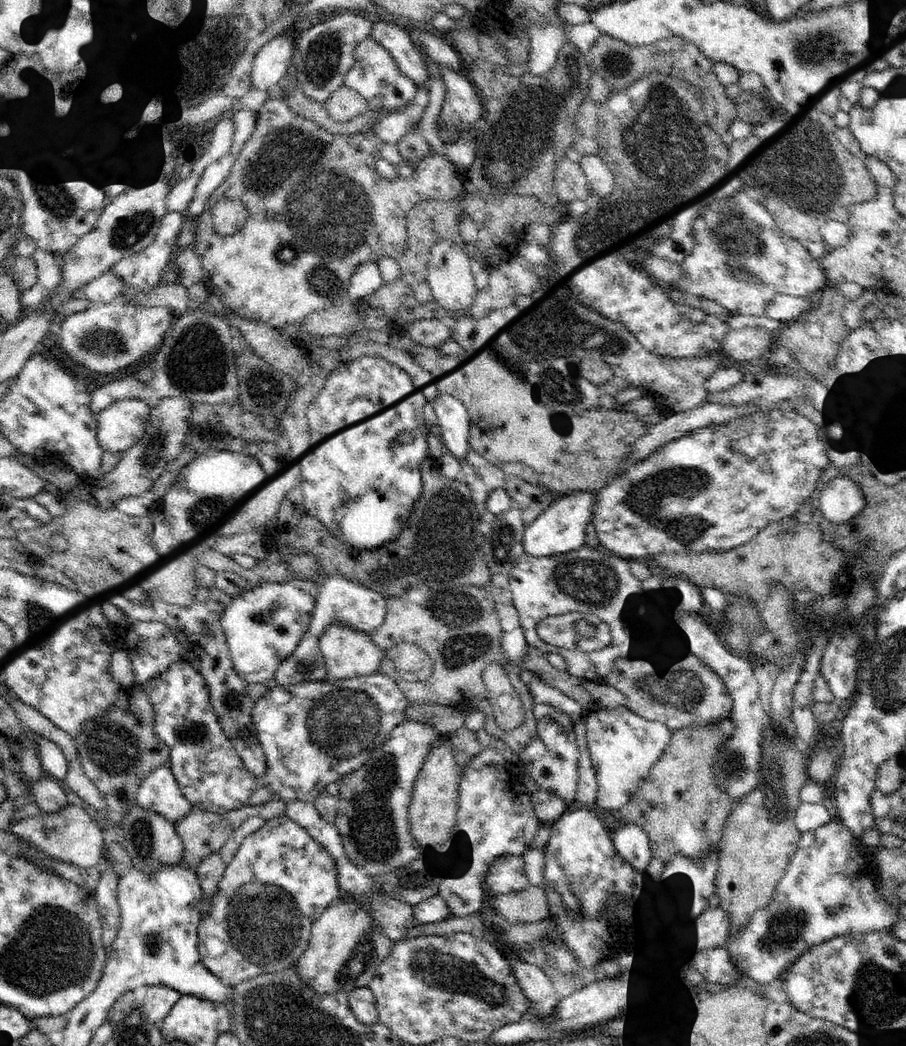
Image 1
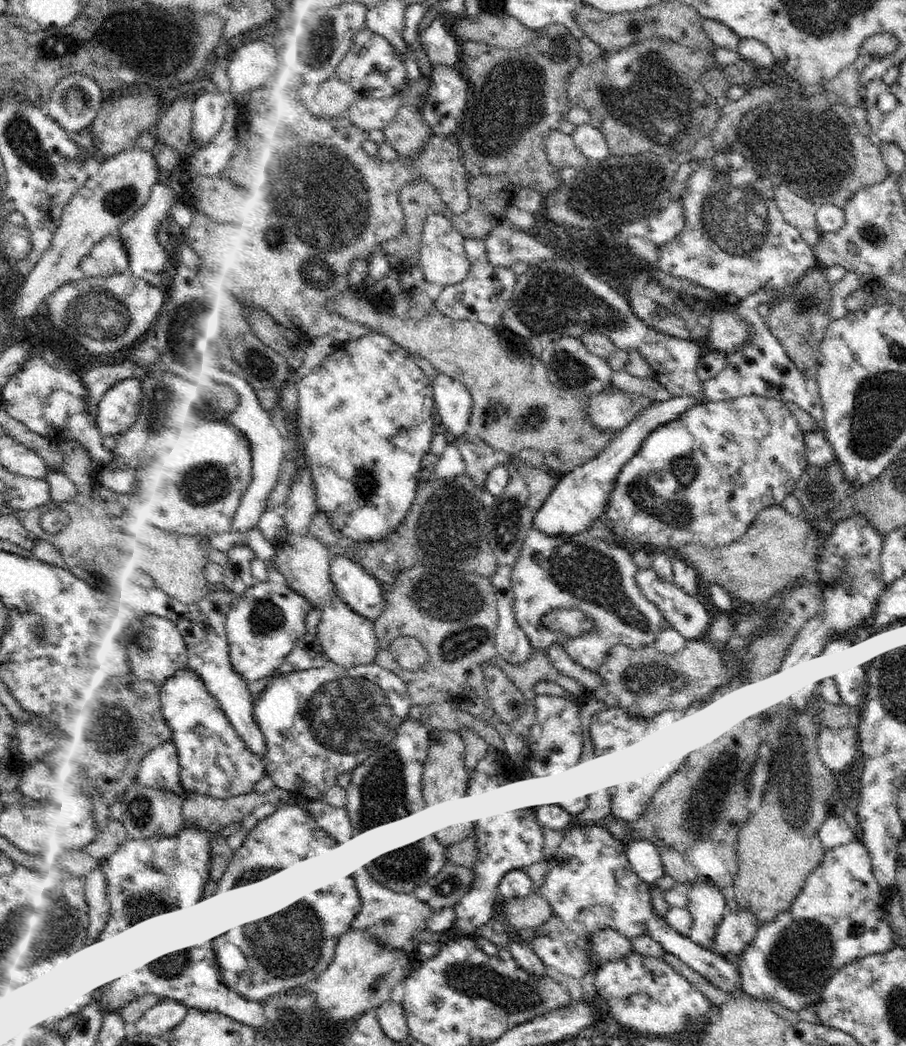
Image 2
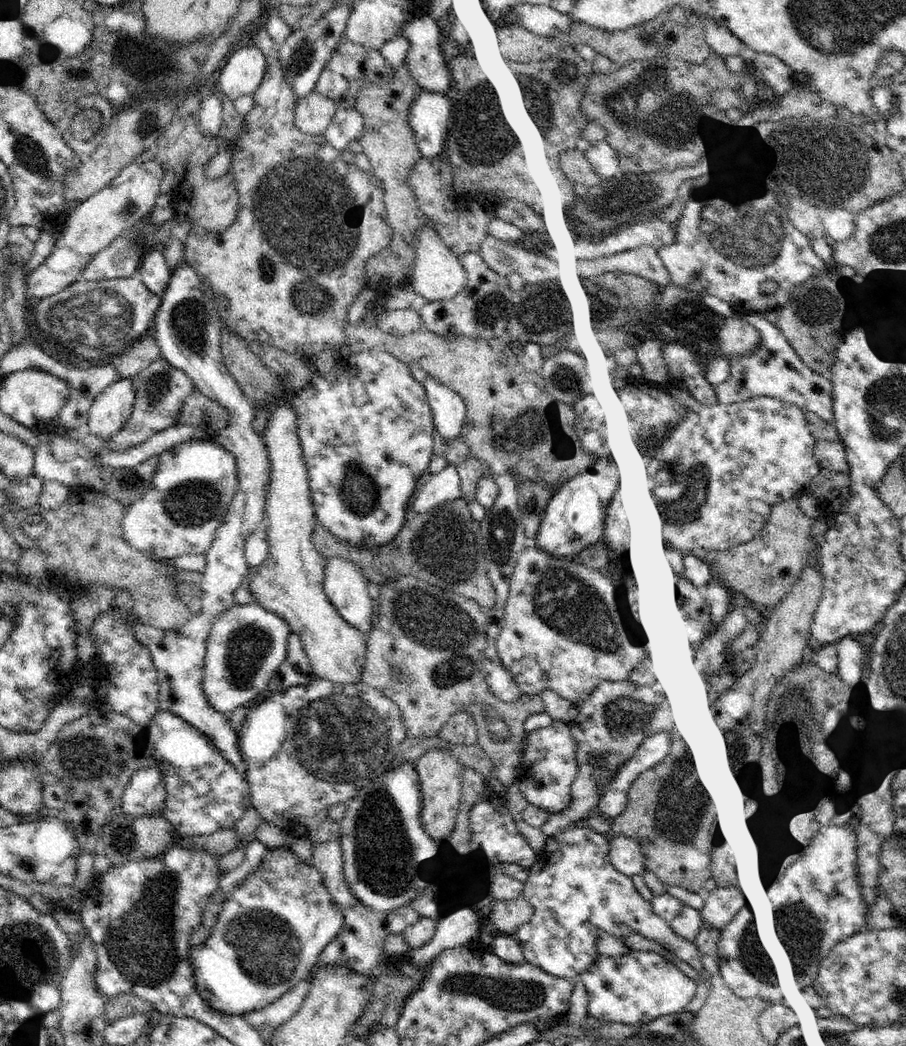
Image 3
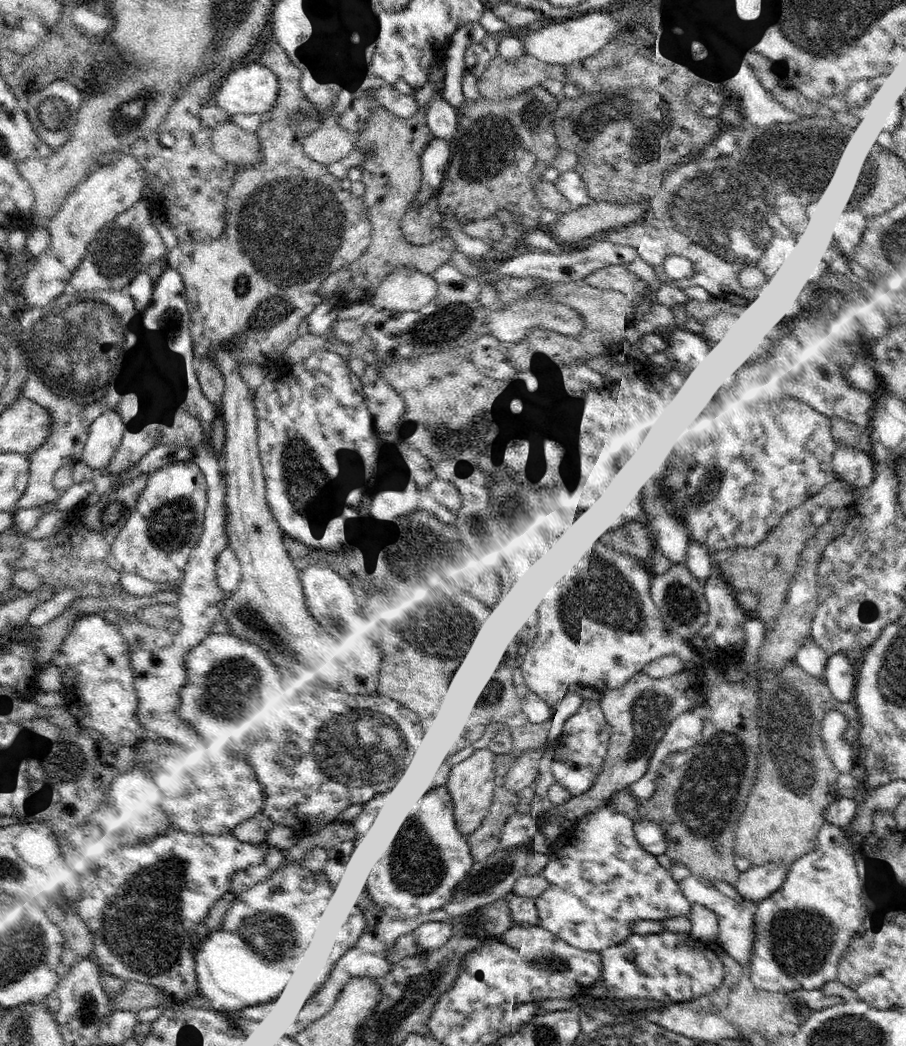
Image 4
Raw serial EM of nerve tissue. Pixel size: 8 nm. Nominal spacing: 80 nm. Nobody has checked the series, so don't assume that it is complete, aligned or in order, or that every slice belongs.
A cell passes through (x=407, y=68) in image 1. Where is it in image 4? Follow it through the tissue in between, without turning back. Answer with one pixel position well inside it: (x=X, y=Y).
(x=407, y=44)

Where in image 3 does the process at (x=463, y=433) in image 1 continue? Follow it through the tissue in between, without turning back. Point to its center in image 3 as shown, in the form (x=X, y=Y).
(x=448, y=411)

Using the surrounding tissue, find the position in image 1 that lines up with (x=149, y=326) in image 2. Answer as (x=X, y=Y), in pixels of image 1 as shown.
(x=149, y=348)

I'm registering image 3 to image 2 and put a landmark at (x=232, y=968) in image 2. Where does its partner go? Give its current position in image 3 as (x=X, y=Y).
(x=210, y=976)

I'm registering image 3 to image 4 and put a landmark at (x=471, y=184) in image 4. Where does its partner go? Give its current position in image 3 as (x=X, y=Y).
(x=480, y=159)

